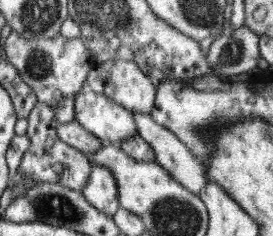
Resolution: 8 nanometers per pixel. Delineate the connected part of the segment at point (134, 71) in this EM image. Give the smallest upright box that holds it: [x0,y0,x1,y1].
[88,61,156,115]

